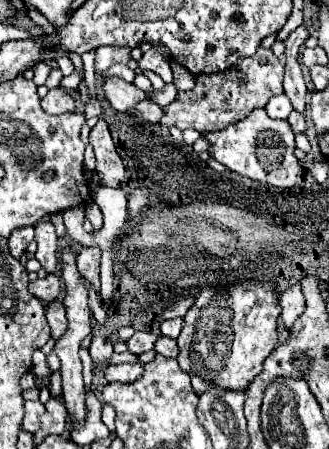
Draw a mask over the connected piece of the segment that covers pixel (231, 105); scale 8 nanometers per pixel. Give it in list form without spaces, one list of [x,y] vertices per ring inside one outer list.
[[[257,48],[255,56],[237,60],[227,72],[199,74],[195,86],[187,92],[179,92],[177,98],[163,108],[161,126],[177,126],[179,130],[195,128],[199,132],[213,132],[245,118],[255,108],[265,108],[271,96],[283,94],[283,70],[285,66],[269,48]]]

